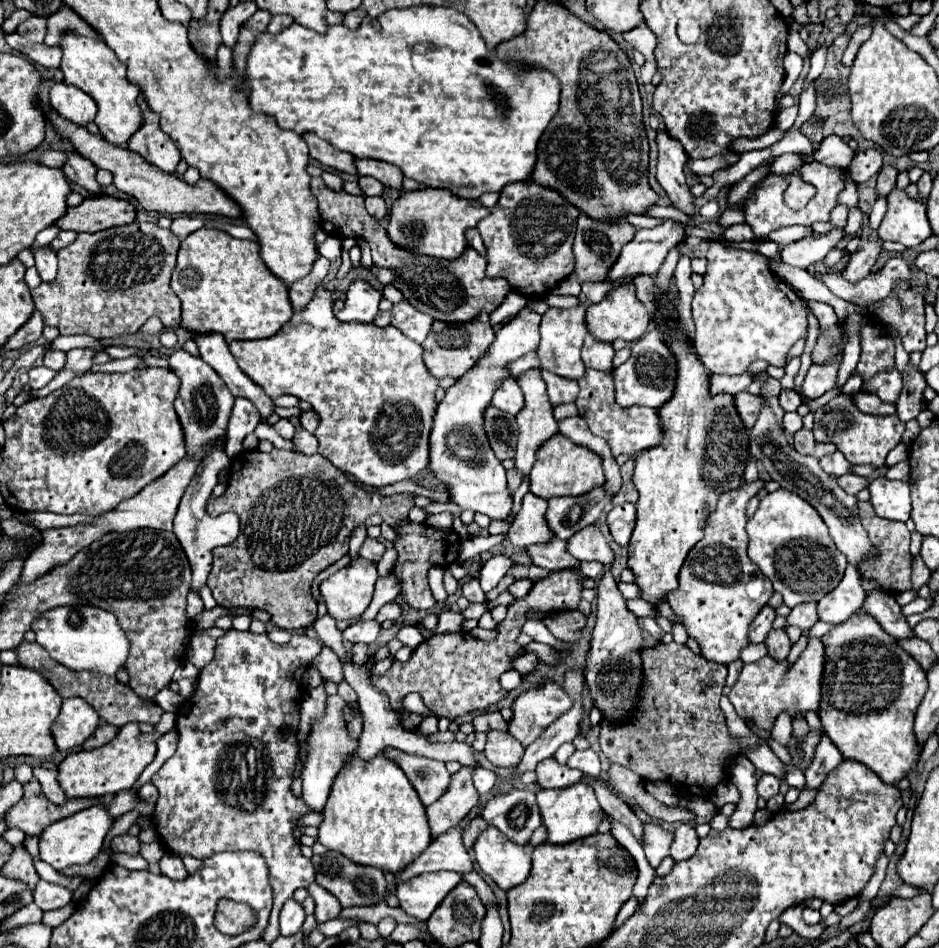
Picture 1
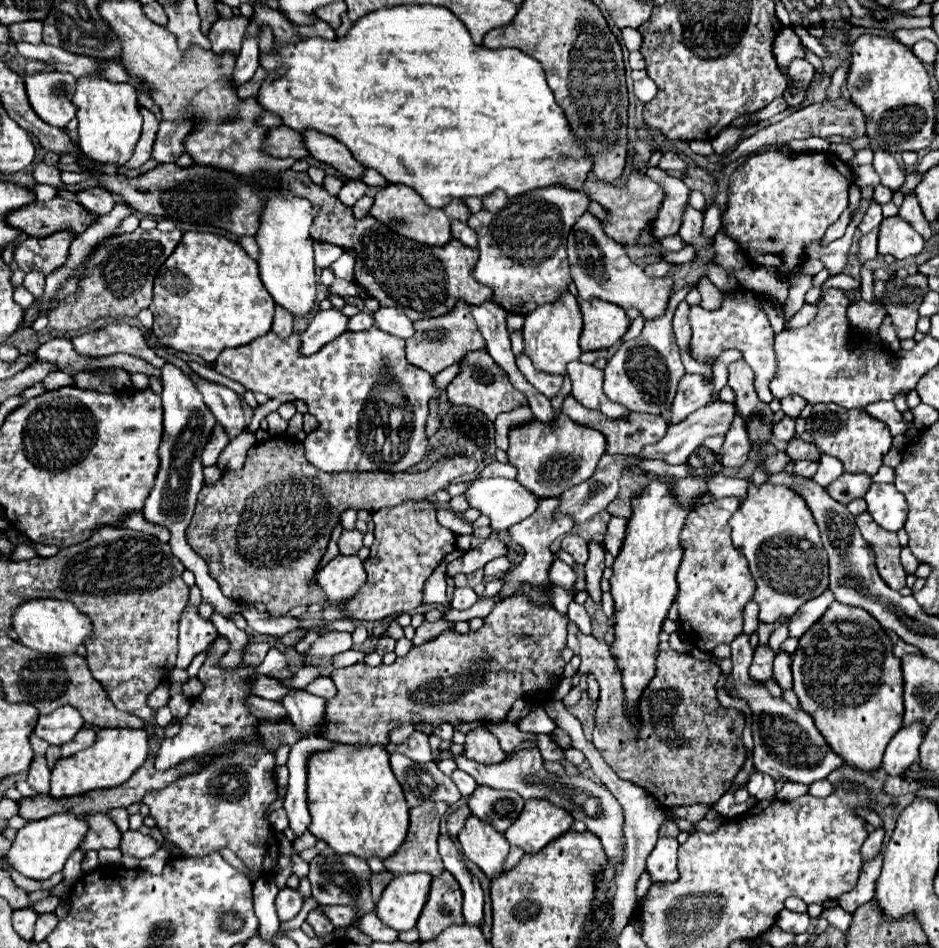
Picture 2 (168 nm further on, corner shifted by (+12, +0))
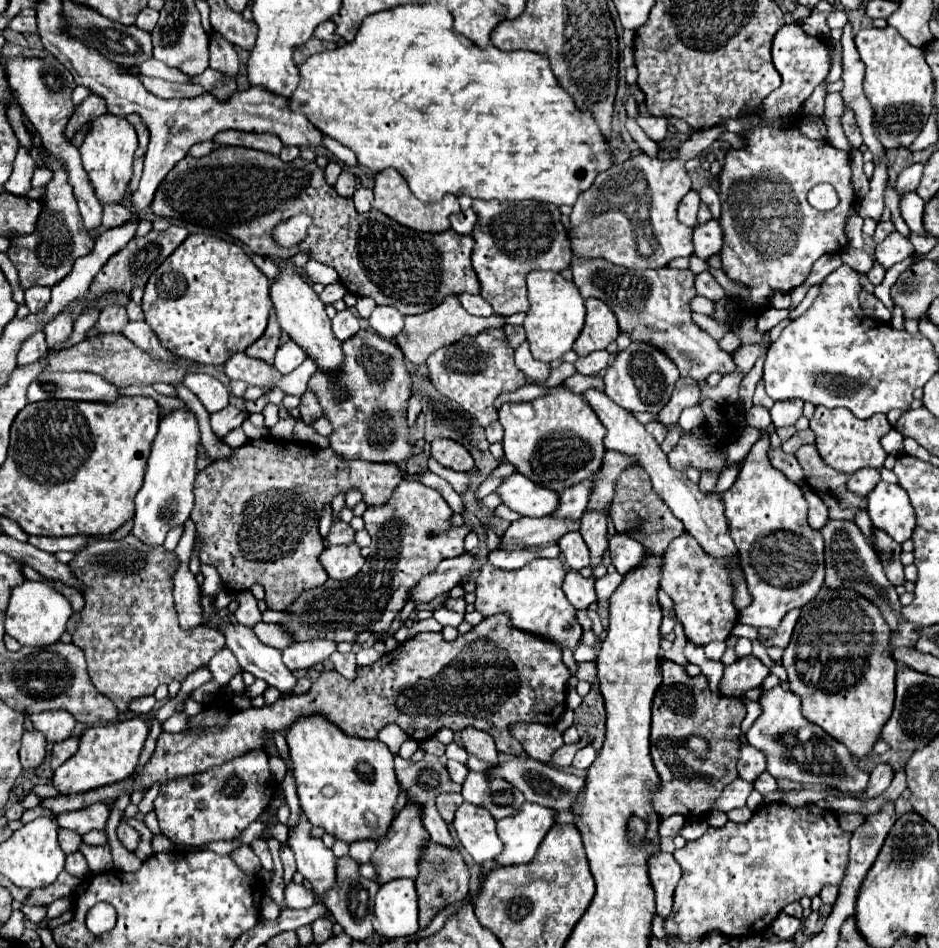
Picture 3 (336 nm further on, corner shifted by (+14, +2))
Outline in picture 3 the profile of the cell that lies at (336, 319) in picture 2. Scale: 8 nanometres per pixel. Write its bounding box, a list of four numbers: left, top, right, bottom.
[274,340,306,374]

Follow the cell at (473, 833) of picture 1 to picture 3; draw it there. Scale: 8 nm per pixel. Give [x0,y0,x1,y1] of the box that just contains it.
[436,794,464,824]

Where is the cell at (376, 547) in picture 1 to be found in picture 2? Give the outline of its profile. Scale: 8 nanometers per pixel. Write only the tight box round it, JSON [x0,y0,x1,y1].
[338,530,362,554]

